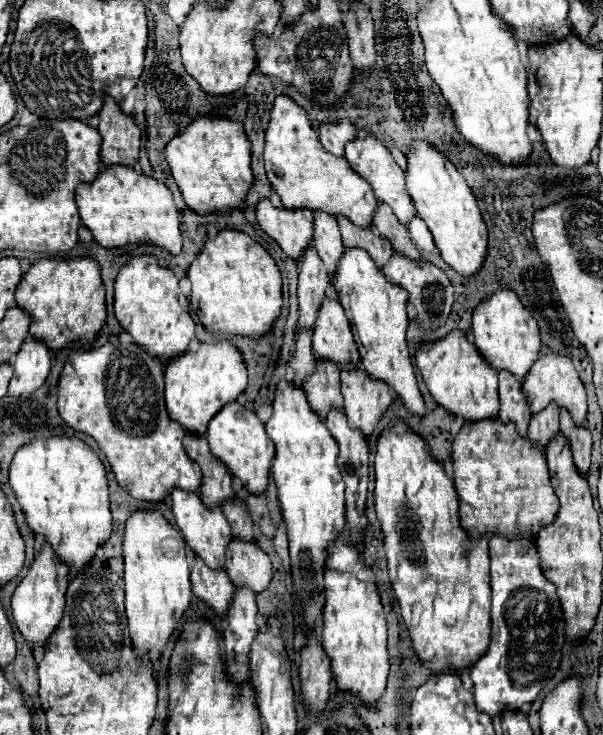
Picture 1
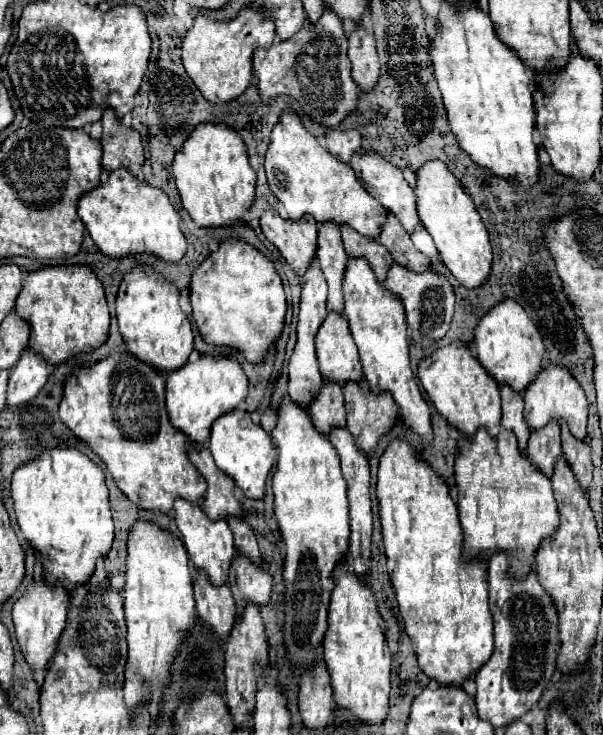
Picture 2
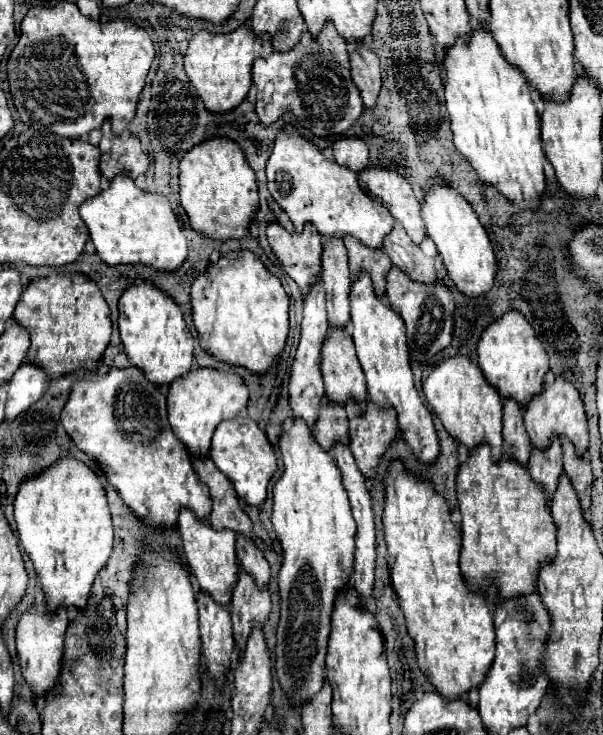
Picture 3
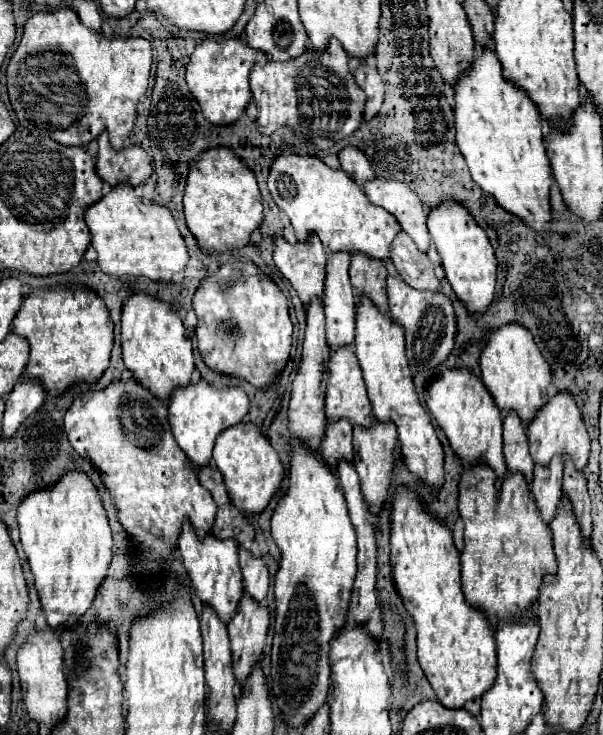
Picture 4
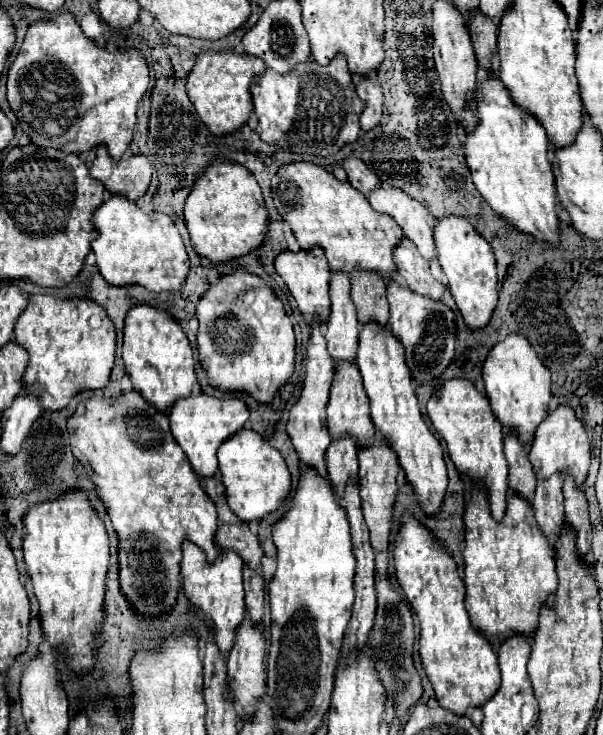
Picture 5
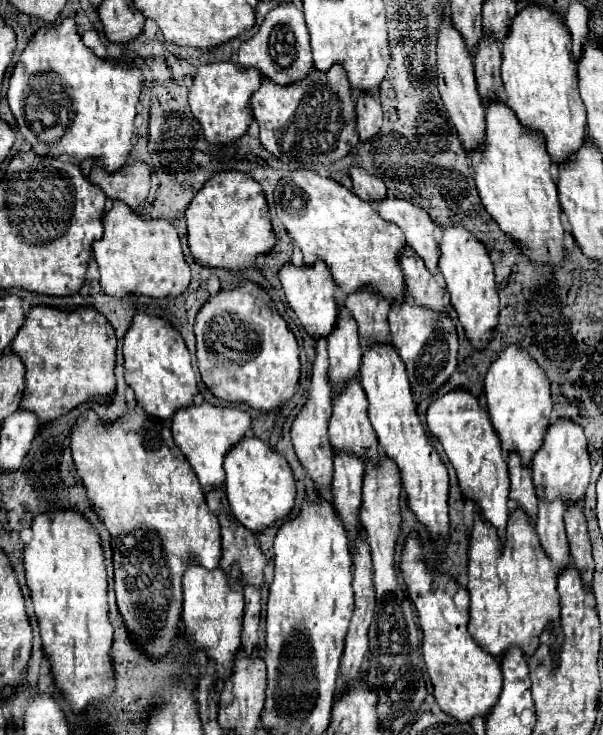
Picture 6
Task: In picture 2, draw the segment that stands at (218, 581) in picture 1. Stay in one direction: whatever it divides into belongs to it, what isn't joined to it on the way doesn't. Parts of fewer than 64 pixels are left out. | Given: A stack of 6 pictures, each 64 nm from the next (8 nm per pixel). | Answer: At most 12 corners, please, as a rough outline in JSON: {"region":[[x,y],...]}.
{"region":[[198,570],[198,616],[224,638],[236,618],[230,586],[212,584]]}

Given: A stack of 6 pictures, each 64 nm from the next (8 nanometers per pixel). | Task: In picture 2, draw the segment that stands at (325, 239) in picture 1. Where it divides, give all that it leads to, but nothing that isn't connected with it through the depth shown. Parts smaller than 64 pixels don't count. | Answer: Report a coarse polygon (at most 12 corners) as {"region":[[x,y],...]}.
{"region":[[318,224],[316,258],[328,310],[342,312],[346,258],[336,224]]}

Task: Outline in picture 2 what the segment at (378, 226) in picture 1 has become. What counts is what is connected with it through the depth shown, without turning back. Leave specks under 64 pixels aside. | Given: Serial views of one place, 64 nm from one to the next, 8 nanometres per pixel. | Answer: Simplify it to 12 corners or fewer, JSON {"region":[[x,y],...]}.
{"region":[[386,212],[378,240],[394,262],[414,272],[430,268],[430,260],[412,246],[410,234]]}

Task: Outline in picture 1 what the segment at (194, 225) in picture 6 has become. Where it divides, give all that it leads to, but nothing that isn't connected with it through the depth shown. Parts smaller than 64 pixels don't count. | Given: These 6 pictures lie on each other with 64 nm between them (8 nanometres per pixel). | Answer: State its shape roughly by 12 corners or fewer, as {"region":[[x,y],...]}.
{"region":[[192,116],[164,156],[200,214],[254,182],[244,124]]}

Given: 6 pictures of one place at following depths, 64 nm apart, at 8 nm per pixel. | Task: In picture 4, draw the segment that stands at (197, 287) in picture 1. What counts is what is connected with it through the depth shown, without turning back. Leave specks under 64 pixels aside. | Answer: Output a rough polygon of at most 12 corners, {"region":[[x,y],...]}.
{"region":[[250,258],[194,292],[210,368],[258,388],[290,356],[288,298]]}

